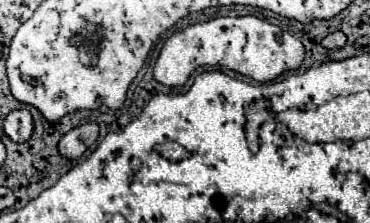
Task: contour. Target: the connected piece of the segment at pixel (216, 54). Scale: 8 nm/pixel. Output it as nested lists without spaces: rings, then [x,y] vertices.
[[[255,16],[239,18],[213,18],[203,24],[189,26],[183,32],[173,34],[165,44],[155,64],[155,80],[181,88],[191,72],[199,66],[221,66],[249,76],[257,82],[271,82],[287,70],[297,70],[305,58],[305,48],[299,38]]]

